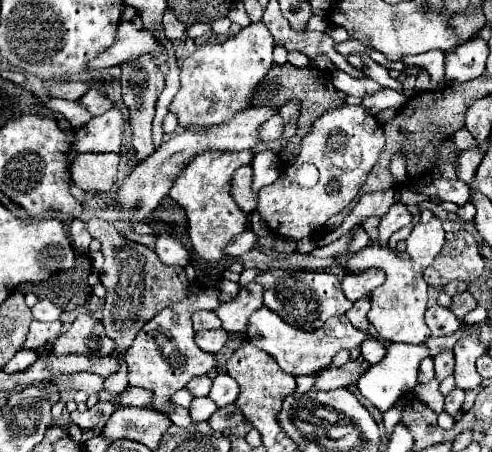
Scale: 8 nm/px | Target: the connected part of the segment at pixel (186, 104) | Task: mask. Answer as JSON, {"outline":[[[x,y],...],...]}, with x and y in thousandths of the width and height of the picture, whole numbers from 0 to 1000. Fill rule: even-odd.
{"outline":[[[530,44],[510,49],[482,80],[461,84],[453,97],[404,102],[368,137],[368,195],[343,235],[364,274],[376,283],[421,283],[465,265],[465,257],[486,243],[506,239],[518,190],[555,142],[555,102],[555,80]]]}

